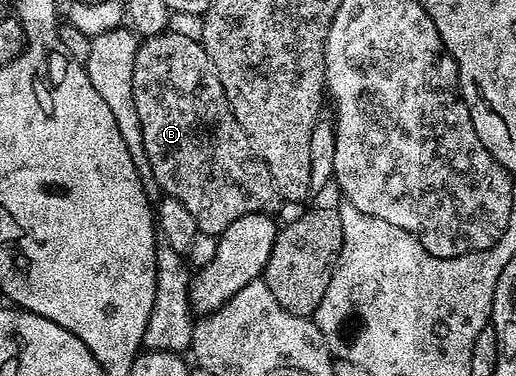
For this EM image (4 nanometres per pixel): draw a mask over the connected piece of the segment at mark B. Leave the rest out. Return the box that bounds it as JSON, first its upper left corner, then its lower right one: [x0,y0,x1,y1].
[133,31,281,238]

